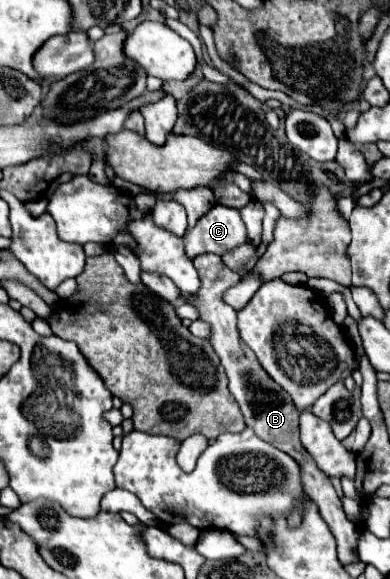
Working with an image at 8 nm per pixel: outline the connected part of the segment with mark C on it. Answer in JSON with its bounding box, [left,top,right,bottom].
[186,204,248,258]

